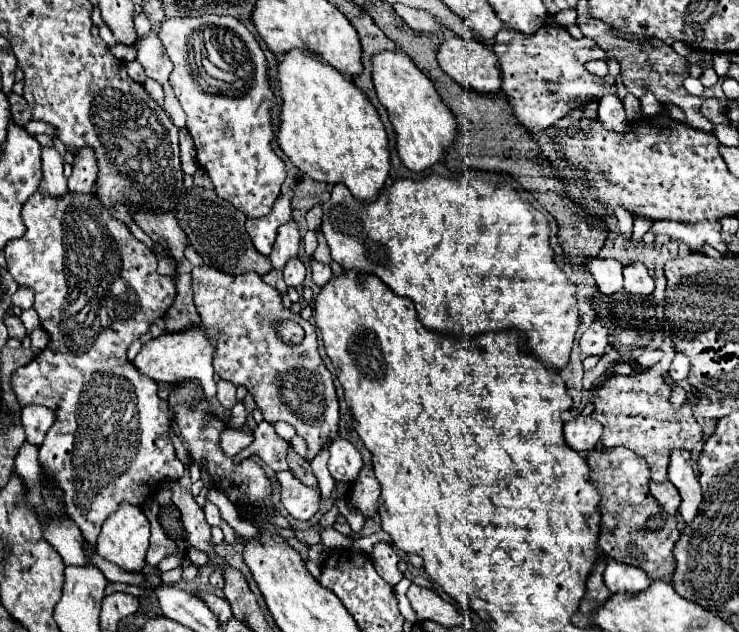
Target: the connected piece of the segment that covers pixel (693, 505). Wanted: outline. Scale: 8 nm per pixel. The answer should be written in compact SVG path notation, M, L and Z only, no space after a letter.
M681 448L671 450L667 478L679 490L679 496L681 496L679 512L681 512L683 520L691 522L697 516L697 508L701 504L701 484L691 468L689 450L681 450Z

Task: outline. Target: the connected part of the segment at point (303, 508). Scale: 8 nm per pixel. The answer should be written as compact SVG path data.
M277 472L275 476L281 484L281 502L285 510L297 520L311 520L319 510L319 488L309 488L301 484L291 476L291 472Z

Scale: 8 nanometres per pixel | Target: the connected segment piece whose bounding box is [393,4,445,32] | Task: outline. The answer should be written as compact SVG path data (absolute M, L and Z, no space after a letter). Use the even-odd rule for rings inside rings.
M395 4L393 8L403 18L403 22L407 22L407 26L411 26L417 32L445 32L443 26L439 26L439 22L423 10L413 10L401 4Z

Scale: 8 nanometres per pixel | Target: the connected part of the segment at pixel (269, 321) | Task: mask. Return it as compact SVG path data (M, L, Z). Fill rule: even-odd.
M197 266L191 270L191 278L193 278L191 288L193 288L195 308L201 316L207 338L215 340L215 356L213 356L215 374L219 374L223 380L233 382L235 386L247 388L247 392L253 396L257 408L263 412L267 422L279 422L279 420L289 422L297 430L297 434L305 438L307 442L305 460L311 462L327 442L333 442L339 436L339 428L337 428L339 402L337 402L333 378L317 352L315 328L307 320L303 320L299 314L285 308L279 292L273 286L265 284L255 272L233 276L233 274L219 272L211 266ZM275 320L295 320L297 324L303 326L305 340L299 346L285 346L277 338L277 332L273 328Z

